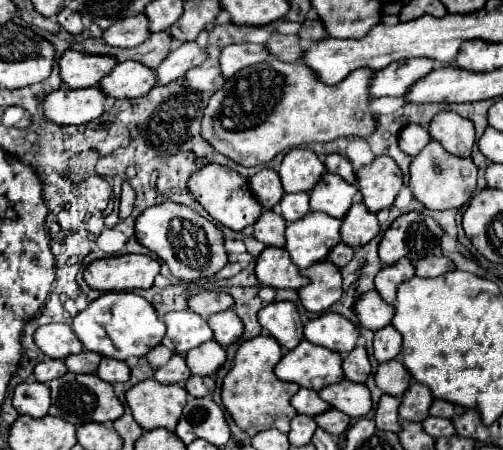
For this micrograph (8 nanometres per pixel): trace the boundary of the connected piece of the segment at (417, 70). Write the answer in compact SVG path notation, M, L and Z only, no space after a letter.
M407 59L407 61L395 61L387 69L381 69L375 73L371 81L371 97L405 97L409 89L429 75L435 69L435 61L423 59Z

